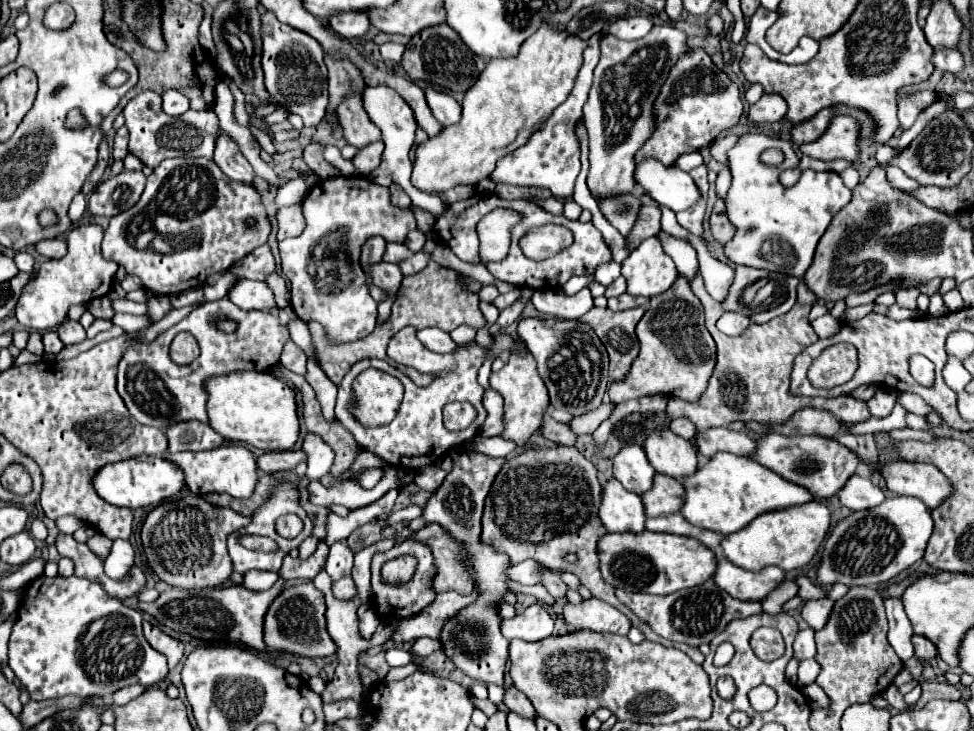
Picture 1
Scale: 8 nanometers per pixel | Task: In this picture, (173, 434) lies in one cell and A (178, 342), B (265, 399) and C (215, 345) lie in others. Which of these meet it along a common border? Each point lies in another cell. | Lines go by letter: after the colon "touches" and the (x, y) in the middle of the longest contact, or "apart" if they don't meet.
A: apart
B: touches (214, 430)
C: touches (185, 420)

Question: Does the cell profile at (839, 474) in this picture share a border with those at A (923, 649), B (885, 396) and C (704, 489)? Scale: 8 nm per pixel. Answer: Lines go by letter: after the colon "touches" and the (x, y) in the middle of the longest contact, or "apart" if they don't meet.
A: apart
B: apart
C: touches (782, 476)

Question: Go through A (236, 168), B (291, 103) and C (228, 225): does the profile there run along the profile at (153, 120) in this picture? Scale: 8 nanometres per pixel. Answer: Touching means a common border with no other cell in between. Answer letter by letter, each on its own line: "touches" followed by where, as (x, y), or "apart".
A: touches (215, 145)
B: apart
C: touches (184, 157)

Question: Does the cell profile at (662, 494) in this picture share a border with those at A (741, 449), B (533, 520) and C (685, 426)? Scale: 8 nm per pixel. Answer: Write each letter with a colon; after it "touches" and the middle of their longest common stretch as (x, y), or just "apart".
A: apart
B: apart
C: apart

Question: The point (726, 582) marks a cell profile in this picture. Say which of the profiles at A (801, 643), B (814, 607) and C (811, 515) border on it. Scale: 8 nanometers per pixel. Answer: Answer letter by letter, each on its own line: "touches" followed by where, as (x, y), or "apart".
A: apart
B: apart
C: touches (750, 570)

